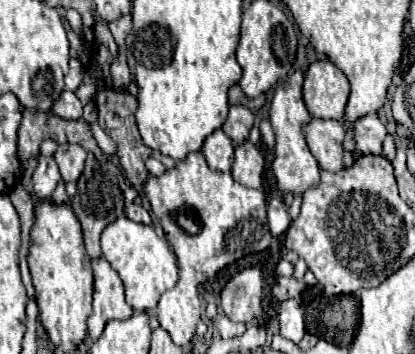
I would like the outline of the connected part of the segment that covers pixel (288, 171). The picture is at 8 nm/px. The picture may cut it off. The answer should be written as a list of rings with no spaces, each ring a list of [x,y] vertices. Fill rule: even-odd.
[[[298,70],[292,76],[288,76],[286,86],[278,86],[274,90],[274,98],[270,102],[270,124],[276,134],[276,150],[274,150],[274,162],[272,162],[272,172],[278,180],[278,188],[282,194],[290,192],[294,196],[304,194],[308,188],[316,186],[320,182],[320,166],[316,158],[312,156],[306,138],[304,138],[304,126],[312,120],[308,114],[304,100],[302,100],[302,82],[304,82],[304,72]]]

